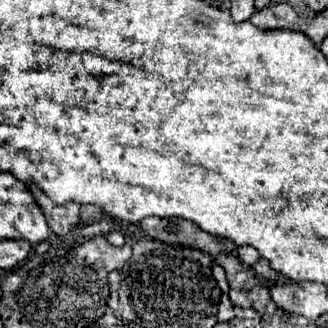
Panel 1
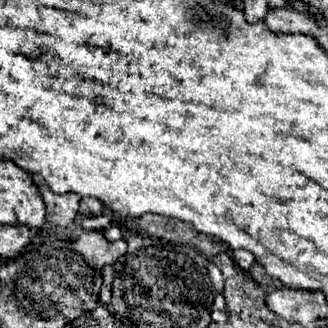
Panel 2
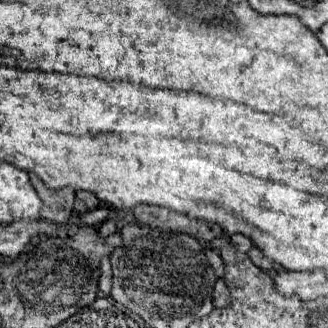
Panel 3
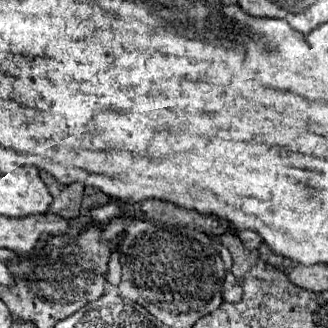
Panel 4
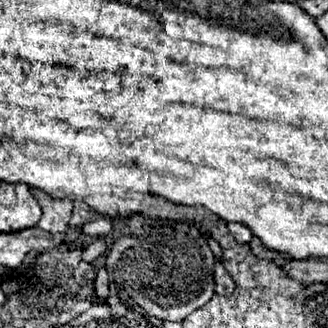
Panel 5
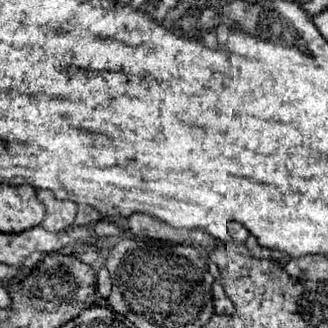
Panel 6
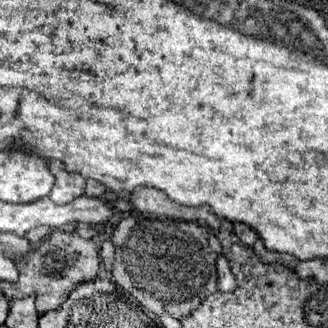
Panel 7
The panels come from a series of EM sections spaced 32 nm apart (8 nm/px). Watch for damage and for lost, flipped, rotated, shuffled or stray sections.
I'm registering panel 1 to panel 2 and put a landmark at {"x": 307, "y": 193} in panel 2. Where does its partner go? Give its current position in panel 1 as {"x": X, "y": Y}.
{"x": 306, "y": 185}

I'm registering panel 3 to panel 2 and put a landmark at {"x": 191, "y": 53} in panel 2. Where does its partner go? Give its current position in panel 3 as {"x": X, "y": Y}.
{"x": 177, "y": 41}

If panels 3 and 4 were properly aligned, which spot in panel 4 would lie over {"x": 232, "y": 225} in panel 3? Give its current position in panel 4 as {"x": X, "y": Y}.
{"x": 242, "y": 220}

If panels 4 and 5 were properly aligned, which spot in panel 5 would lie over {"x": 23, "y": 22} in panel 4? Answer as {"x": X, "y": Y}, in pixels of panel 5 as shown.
{"x": 32, "y": 28}

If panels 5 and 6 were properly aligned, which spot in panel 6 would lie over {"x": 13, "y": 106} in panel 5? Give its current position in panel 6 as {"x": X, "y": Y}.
{"x": 16, "y": 107}

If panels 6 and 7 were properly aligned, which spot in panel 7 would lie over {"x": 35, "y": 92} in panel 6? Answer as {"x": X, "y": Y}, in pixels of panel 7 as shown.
{"x": 46, "y": 64}

